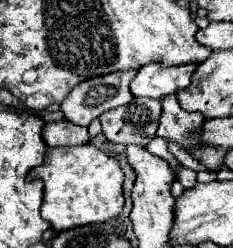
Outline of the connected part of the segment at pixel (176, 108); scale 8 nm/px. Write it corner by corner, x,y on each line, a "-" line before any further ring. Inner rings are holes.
164,96
162,100
162,116
158,118
158,136
170,138
190,150
198,140
192,136
194,128
198,128
204,122
204,116
198,112
186,112
176,96

